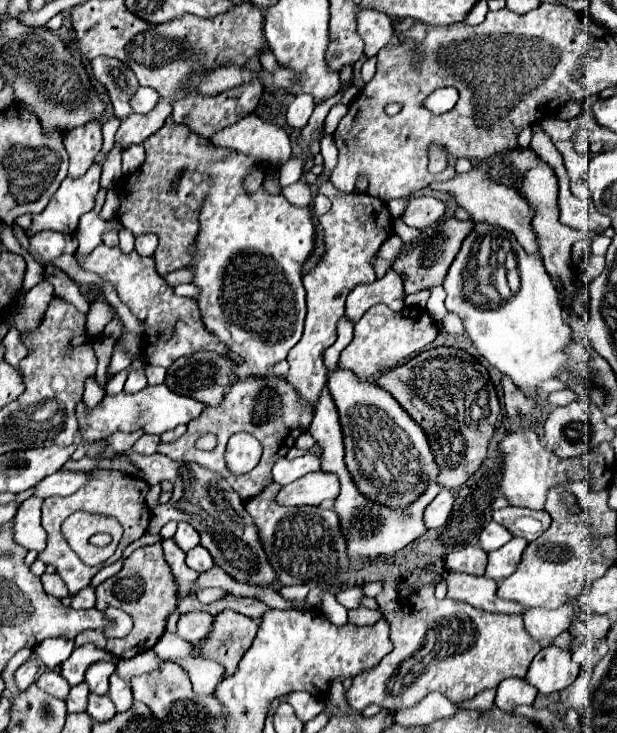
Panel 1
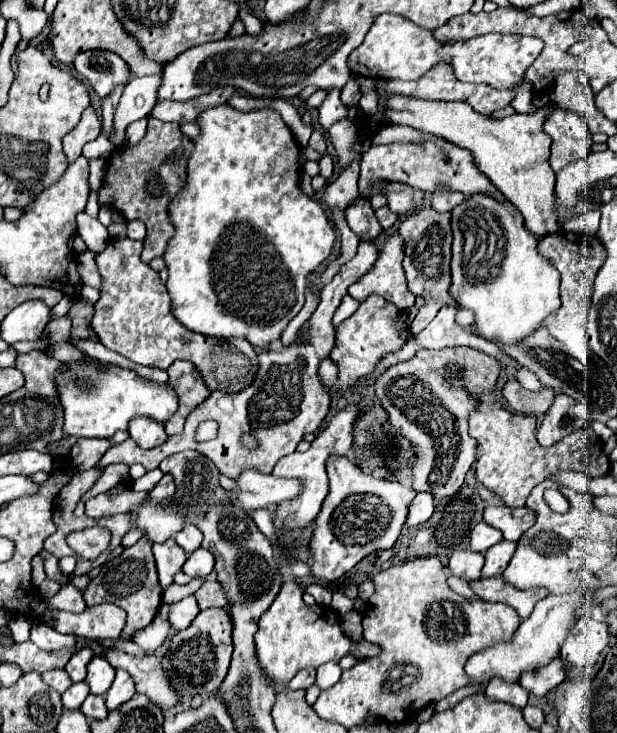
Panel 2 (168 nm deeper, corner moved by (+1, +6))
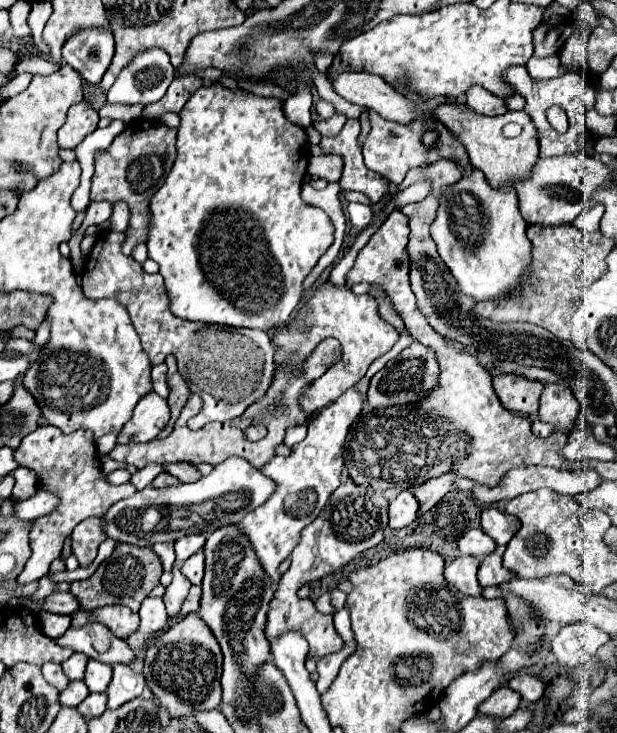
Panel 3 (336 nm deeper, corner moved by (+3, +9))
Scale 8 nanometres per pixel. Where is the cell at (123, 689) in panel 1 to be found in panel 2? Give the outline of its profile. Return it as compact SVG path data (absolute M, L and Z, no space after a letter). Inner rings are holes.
M117 670L115 682L111 684L111 688L105 694L107 700L107 708L115 710L117 706L121 706L123 702L131 700L135 696L135 686L133 686L133 678L129 676L129 672L125 670Z

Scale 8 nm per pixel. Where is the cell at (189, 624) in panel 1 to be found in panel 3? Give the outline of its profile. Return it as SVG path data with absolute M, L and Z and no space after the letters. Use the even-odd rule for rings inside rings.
M175 565L173 567L173 583L167 587L167 591L163 595L163 601L165 601L169 617L175 617L175 615L181 613L183 601L187 599L187 593L191 589L191 583L187 583L187 577L183 577L181 571L177 571L177 569L179 567Z

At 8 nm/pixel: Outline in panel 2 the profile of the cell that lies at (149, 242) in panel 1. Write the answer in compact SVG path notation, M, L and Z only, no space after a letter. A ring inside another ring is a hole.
M133 220L133 222L127 222L127 236L131 240L141 240L145 238L145 224L141 220Z

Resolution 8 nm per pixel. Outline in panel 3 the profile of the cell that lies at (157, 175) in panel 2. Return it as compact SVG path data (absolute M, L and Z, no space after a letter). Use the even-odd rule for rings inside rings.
M137 119L127 125L127 129L117 135L103 151L103 155L97 155L95 159L95 175L91 181L91 201L125 201L131 209L131 223L127 229L127 241L123 243L123 253L131 255L133 249L139 243L147 243L149 235L149 223L151 223L151 209L149 201L157 193L157 189L167 179L173 161L177 157L175 149L175 137L177 129L167 127L161 121L155 119Z

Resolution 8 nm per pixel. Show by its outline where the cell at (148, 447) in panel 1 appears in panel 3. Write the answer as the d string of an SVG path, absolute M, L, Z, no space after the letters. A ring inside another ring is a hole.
M157 393L145 395L133 409L131 419L119 433L119 443L147 443L157 439L157 435L169 423L169 407Z

